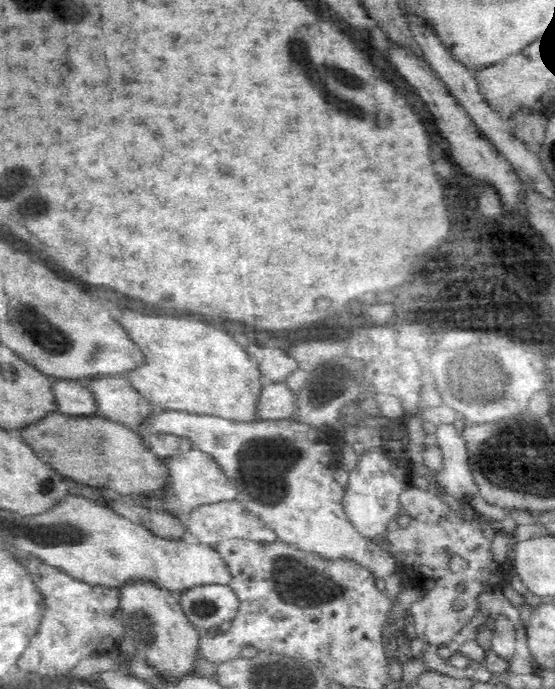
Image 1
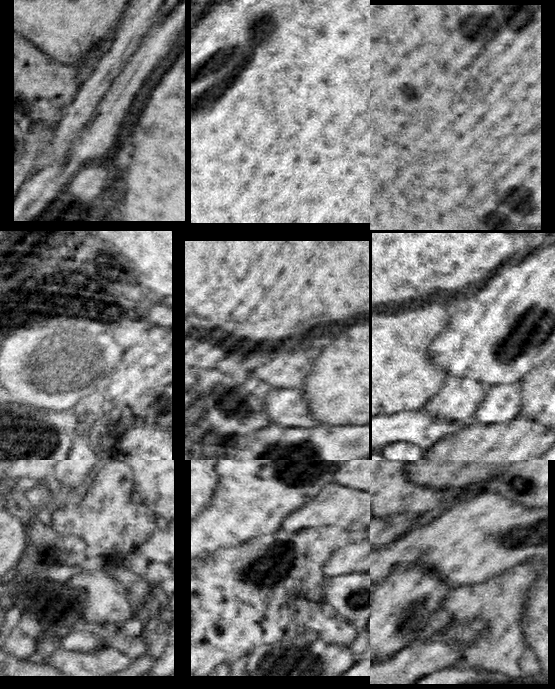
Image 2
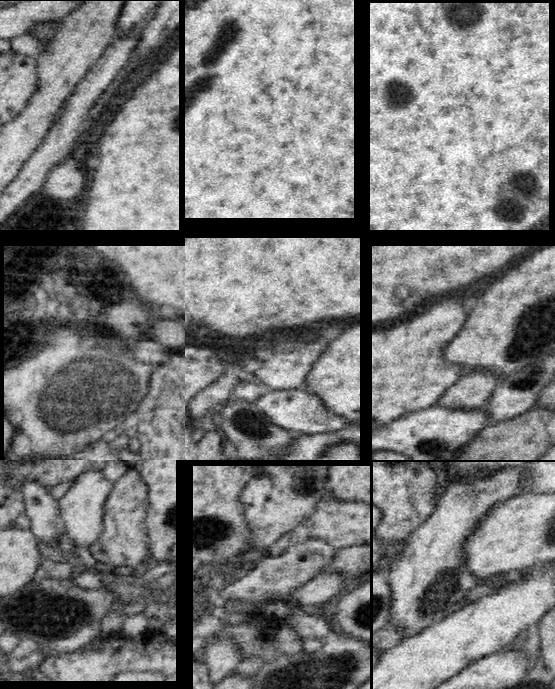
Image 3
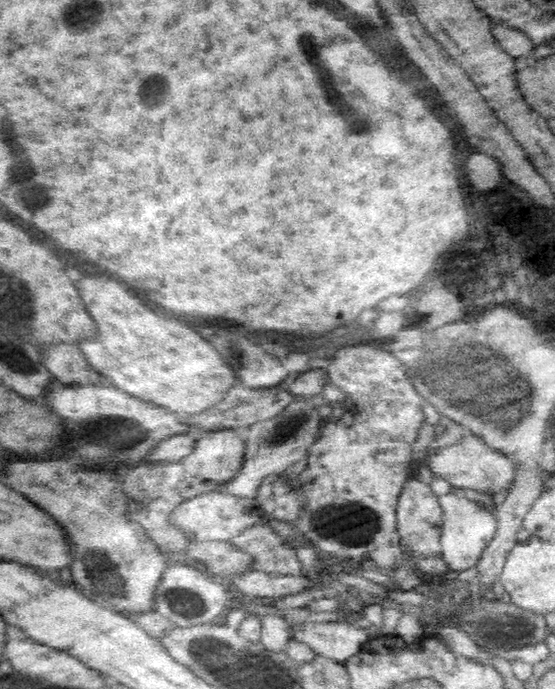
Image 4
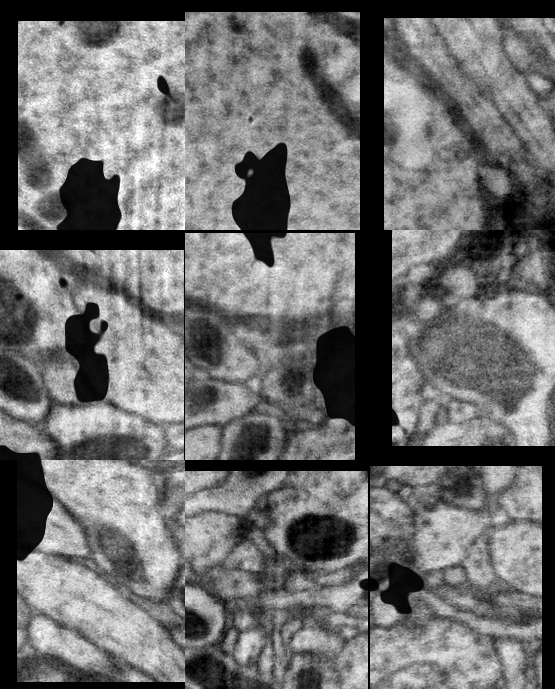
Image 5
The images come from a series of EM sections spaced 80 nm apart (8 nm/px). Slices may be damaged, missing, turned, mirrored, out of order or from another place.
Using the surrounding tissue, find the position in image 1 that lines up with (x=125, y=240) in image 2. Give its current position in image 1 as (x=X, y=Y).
(x=426, y=239)

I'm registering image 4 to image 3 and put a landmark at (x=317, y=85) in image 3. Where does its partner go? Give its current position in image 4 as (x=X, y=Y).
(x=219, y=93)

